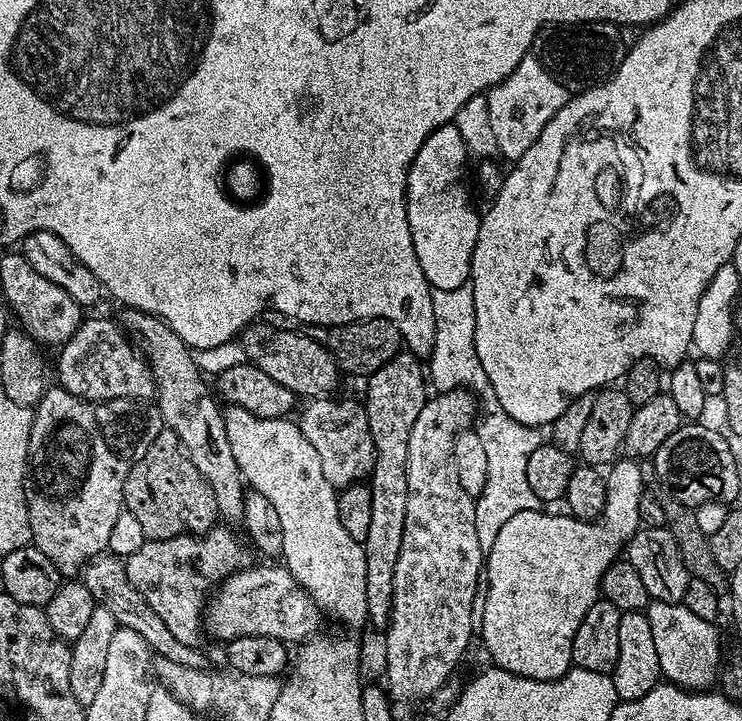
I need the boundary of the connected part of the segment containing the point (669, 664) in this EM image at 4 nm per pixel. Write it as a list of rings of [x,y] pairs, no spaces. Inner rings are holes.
[[[652,600],[646,609],[646,615],[650,622],[650,634],[654,634],[654,647],[658,649],[658,666],[660,667],[661,677],[669,684],[677,684],[679,688],[685,690],[708,690],[717,683],[720,670],[722,667],[722,656],[720,660],[720,632],[715,627],[717,626],[713,621],[706,618],[698,618],[698,614],[693,612],[684,605],[683,602],[678,604],[671,604],[670,602],[662,602],[661,600]]]

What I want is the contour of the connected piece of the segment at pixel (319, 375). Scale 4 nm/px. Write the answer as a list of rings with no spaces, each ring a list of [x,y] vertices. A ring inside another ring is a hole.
[[[253,322],[244,327],[239,337],[242,350],[246,350],[246,361],[258,366],[265,374],[270,374],[274,382],[286,386],[297,398],[320,398],[332,394],[336,383],[342,379],[340,365],[335,358],[314,338],[295,327],[290,330],[278,330],[278,326],[270,326],[263,322]]]

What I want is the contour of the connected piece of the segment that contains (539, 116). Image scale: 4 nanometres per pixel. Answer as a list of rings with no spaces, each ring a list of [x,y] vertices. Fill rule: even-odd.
[[[525,58],[505,80],[492,85],[486,95],[490,106],[490,126],[494,129],[494,139],[498,141],[498,153],[501,157],[505,156],[508,162],[522,158],[522,154],[534,146],[546,122],[550,122],[550,118],[554,118],[554,114],[558,114],[558,110],[562,110],[562,106],[570,99],[570,93],[547,70],[541,68],[539,60],[535,58]]]

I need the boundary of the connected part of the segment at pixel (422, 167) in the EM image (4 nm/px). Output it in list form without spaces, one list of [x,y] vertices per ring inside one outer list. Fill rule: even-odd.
[[[455,123],[444,124],[438,130],[434,130],[434,134],[426,138],[426,142],[422,142],[422,150],[418,150],[406,178],[406,218],[410,222],[414,254],[418,254],[422,274],[426,274],[429,284],[438,290],[454,290],[469,283],[472,275],[472,255],[478,242],[481,213],[476,212],[471,198],[468,197],[467,188],[460,181],[468,163],[470,157],[466,150],[466,142],[462,142],[462,134],[458,134]]]

